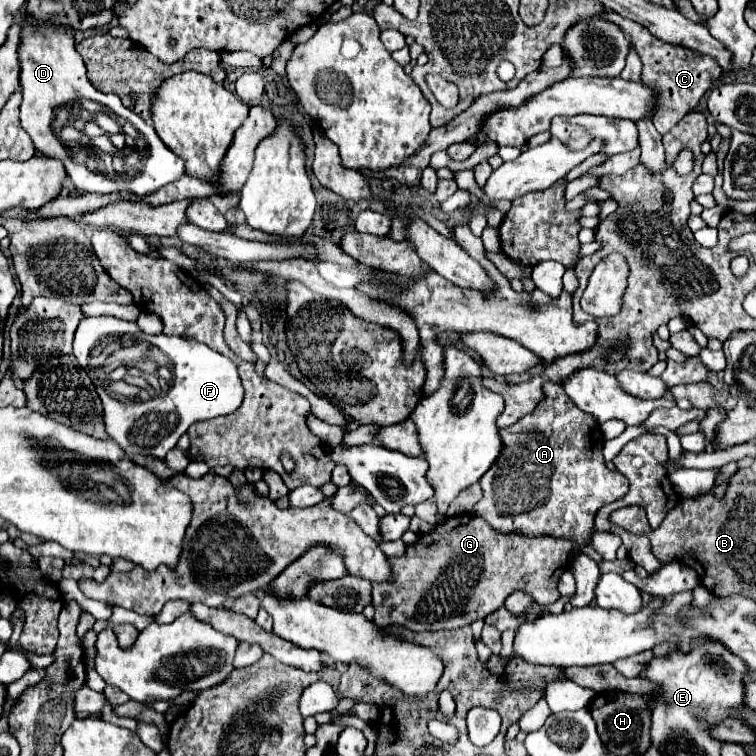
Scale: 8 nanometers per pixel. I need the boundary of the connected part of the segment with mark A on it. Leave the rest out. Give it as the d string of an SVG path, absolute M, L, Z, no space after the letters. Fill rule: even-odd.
M545 382L541 404L537 404L533 412L519 418L515 424L501 428L499 434L503 440L503 450L493 466L479 480L483 488L483 498L475 504L475 508L493 508L493 528L497 528L499 532L517 530L529 534L555 534L573 538L581 544L583 554L591 556L595 562L601 562L601 556L597 556L597 552L593 552L591 548L593 518L601 506L625 496L625 492L629 490L629 482L623 474L607 470L601 454L603 434L597 420L571 404L569 396L561 392L559 384Z

